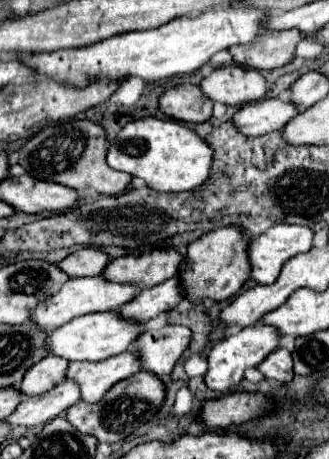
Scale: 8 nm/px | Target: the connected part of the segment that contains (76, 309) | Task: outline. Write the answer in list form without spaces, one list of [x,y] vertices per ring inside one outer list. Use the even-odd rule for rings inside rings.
[[[102,275],[98,277],[76,277],[70,279],[68,283],[64,283],[64,287],[52,295],[46,303],[40,303],[34,309],[32,321],[40,327],[40,329],[56,329],[64,323],[68,323],[70,319],[78,317],[78,315],[86,315],[86,313],[94,313],[94,311],[112,311],[112,309],[120,309],[124,303],[132,301],[138,295],[140,289],[136,289],[134,283],[112,283],[108,279],[104,279]]]

